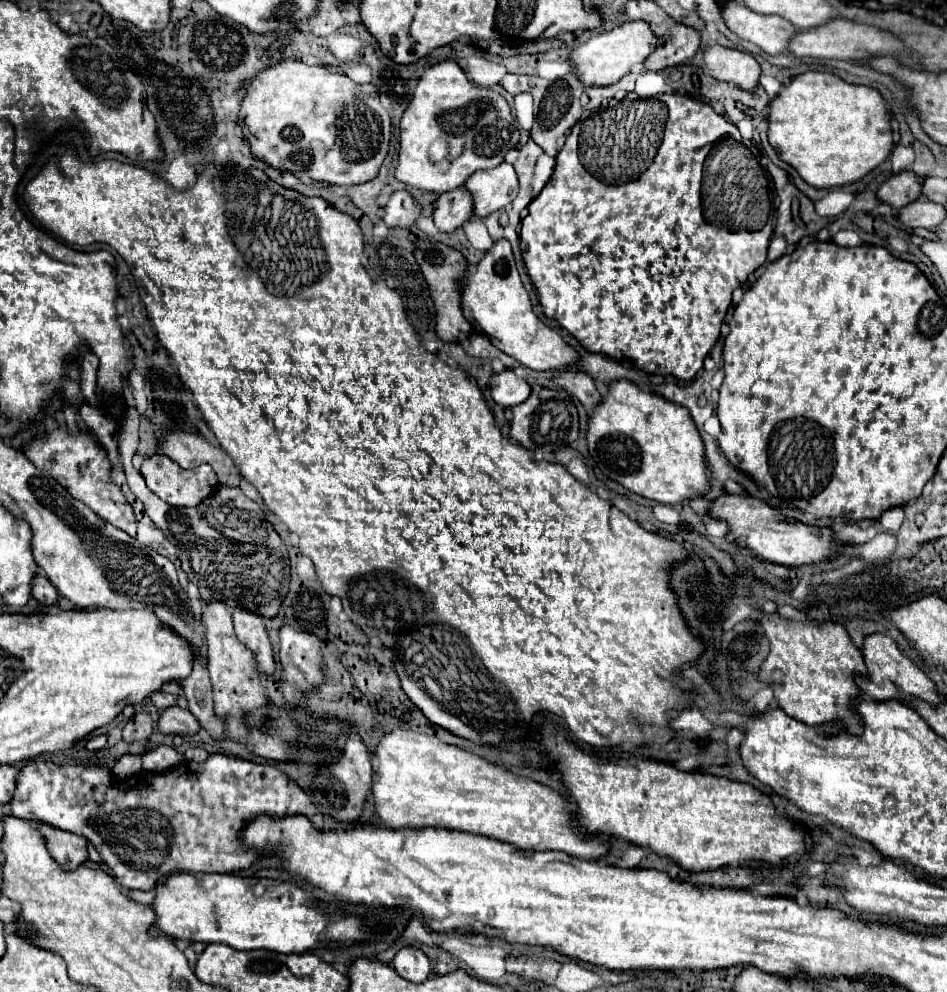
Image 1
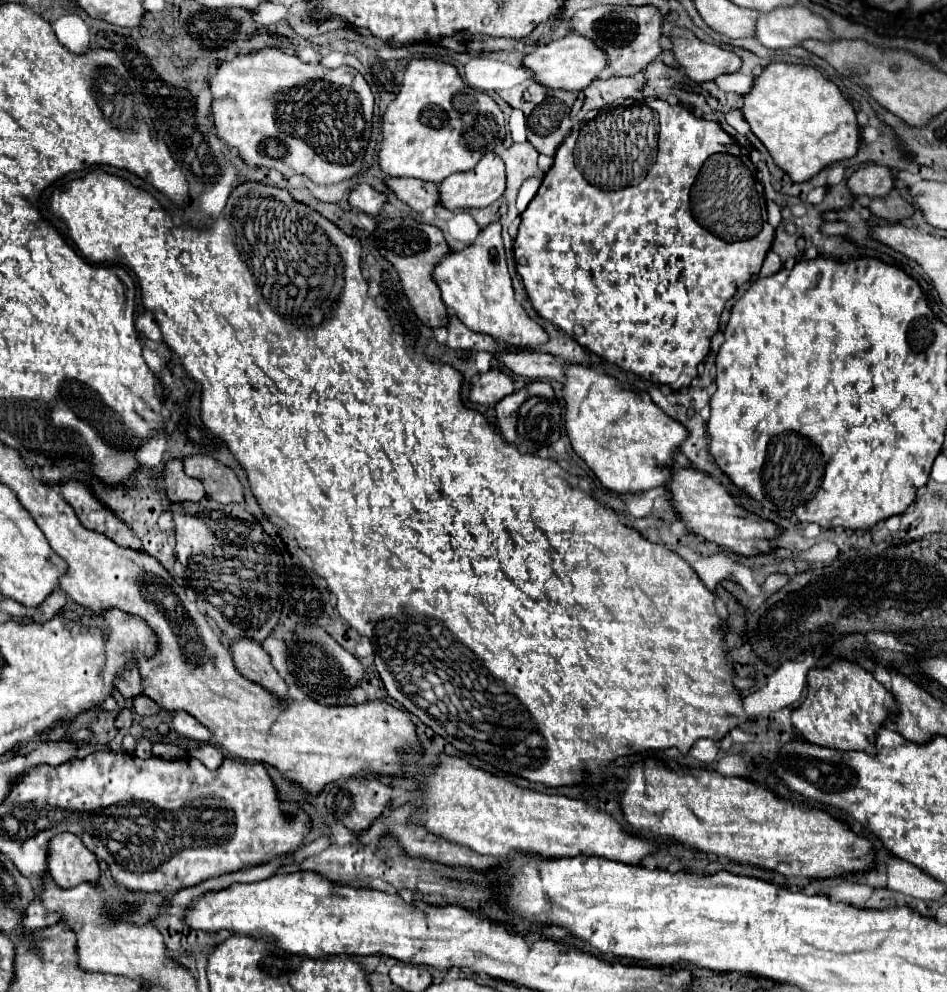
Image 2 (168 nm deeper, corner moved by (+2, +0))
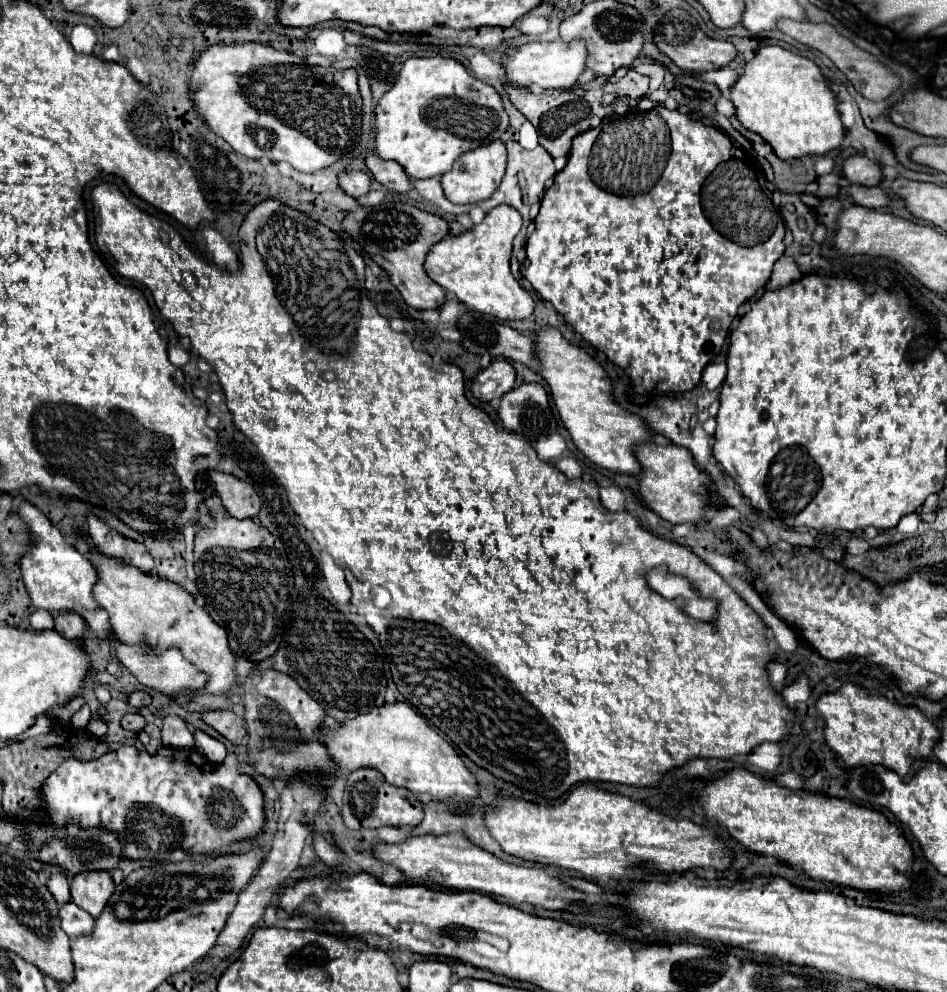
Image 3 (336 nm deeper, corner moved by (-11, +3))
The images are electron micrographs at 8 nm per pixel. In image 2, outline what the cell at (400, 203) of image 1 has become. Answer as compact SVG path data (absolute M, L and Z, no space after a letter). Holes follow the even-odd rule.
M359 183L355 189L349 191L349 205L363 211L363 213L369 213L369 215L379 215L381 209L385 207L387 203L387 197L383 193L377 193L371 185L367 183Z

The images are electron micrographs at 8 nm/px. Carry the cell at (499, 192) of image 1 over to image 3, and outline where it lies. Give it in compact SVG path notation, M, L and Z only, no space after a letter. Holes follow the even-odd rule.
M496 140L494 144L488 144L484 148L476 148L476 152L468 152L466 156L462 156L462 160L458 160L458 168L442 176L442 188L446 198L454 204L474 204L480 200L488 200L498 190L502 176L506 174L506 158L508 152L502 140ZM460 164L466 166L464 172L460 170Z

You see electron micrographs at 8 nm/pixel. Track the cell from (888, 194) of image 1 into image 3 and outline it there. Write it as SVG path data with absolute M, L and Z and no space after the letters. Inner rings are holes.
M850 156L844 162L844 176L852 184L878 186L882 182L882 168L866 156Z

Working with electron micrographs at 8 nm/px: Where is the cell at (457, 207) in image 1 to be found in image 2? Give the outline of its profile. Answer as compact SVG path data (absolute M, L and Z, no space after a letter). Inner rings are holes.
M383 177L383 183L397 195L397 199L407 203L417 213L439 205L439 191L433 183L423 183L409 177Z

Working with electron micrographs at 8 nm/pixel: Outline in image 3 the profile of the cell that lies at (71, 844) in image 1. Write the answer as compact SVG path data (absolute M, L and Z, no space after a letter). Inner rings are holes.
M84 870L74 874L70 884L72 900L92 916L98 916L106 906L106 900L114 892L114 882L108 870Z

